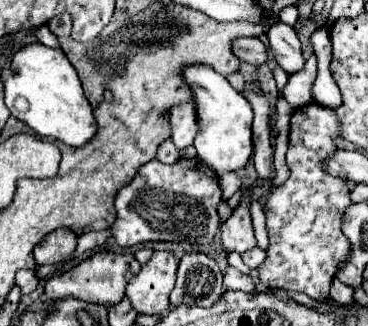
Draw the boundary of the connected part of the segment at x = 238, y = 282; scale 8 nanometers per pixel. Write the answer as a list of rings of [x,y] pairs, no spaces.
[[[227,265],[225,273],[223,273],[223,281],[227,289],[241,289],[241,291],[255,291],[255,285],[251,281],[249,275],[243,275],[241,271],[237,271],[235,267]]]

